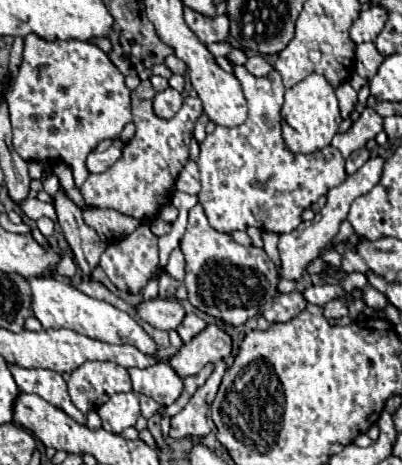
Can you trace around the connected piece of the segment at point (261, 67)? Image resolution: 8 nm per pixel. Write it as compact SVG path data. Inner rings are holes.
M253 55L253 57L249 57L247 63L245 63L245 67L247 67L253 75L257 75L257 77L263 77L263 75L267 75L267 73L271 71L271 65L265 61L263 55Z

